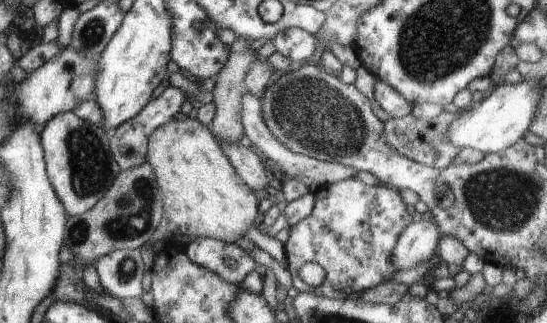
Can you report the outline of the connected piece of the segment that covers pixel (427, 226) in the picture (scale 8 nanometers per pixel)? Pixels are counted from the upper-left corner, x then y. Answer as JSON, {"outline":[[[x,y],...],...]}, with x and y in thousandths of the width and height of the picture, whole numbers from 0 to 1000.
{"outline":[[[781,650],[771,663],[766,684],[742,697],[726,731],[713,789],[715,827],[726,842],[797,796],[801,703],[790,678],[790,656]]]}

